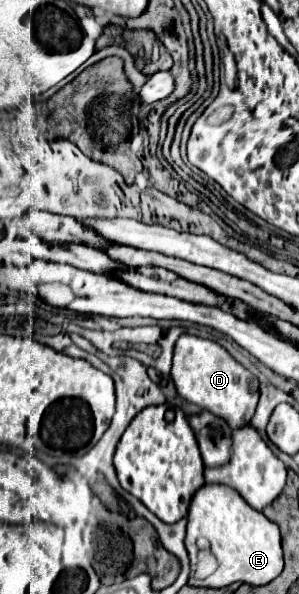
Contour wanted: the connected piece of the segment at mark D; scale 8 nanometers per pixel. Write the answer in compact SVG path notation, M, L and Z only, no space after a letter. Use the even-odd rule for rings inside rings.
M182 335L174 347L170 375L182 399L214 413L232 429L240 429L250 423L258 405L258 379L236 359L232 359L222 345L194 335Z

